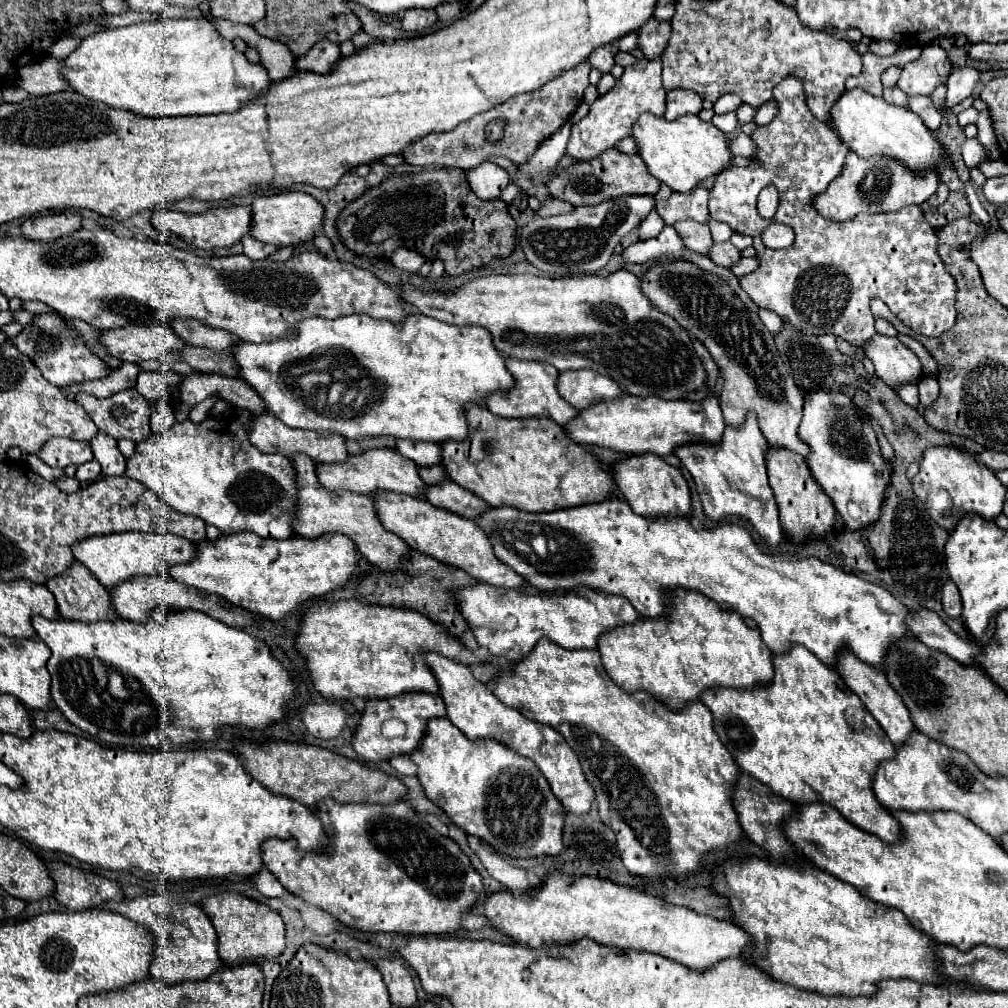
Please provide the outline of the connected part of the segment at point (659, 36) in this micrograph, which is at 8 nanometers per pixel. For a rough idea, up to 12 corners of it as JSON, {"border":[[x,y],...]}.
{"border":[[651,18],[639,28],[639,48],[647,60],[665,52],[669,22]]}

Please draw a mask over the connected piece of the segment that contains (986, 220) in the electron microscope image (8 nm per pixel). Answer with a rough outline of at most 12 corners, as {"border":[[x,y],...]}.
{"border":[[971,183],[967,184],[967,199],[973,214],[984,226],[991,226],[985,210]]}

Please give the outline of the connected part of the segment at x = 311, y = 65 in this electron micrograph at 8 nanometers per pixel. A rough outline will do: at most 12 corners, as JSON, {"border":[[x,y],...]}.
{"border":[[319,40],[295,60],[297,70],[327,72],[341,58],[339,44]]}

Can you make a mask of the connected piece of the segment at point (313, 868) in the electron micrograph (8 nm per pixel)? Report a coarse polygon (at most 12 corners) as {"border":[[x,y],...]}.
{"border":[[335,804],[331,852],[261,848],[365,932],[455,936],[481,874],[407,804]]}

